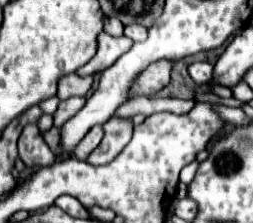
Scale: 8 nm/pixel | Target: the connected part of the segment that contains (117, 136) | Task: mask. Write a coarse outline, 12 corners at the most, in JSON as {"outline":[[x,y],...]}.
{"outline":[[110,119],[102,143],[86,157],[106,165],[130,143],[132,121]]}

